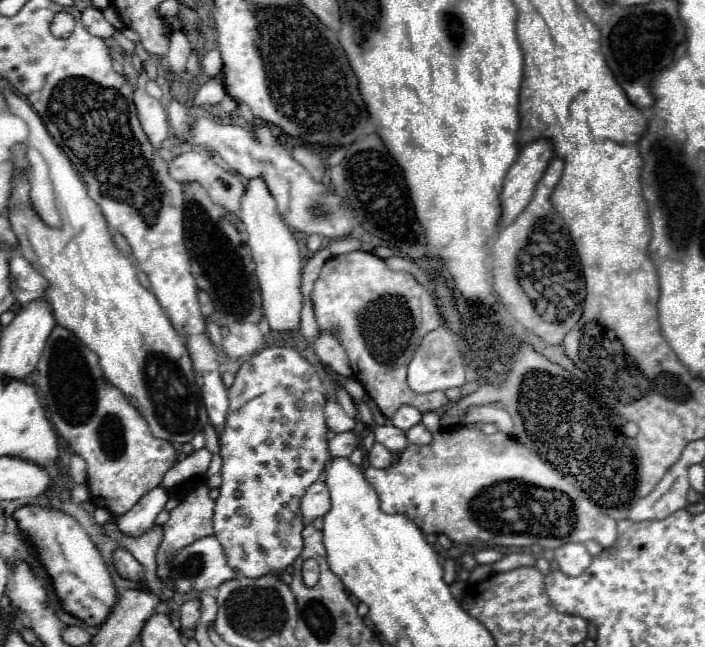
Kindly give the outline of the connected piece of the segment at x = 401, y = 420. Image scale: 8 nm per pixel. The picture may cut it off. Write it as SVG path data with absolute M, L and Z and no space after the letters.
M402 405L402 407L396 411L396 415L390 419L390 423L392 423L394 427L402 429L402 431L408 431L410 427L418 425L420 421L422 421L422 413L420 413L416 407L412 407L412 405Z

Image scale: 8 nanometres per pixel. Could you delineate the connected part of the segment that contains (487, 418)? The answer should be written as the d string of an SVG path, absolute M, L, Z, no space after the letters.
M494 405L470 407L470 411L466 411L466 415L462 415L462 425L470 425L470 423L492 423L502 433L514 435L514 423L502 407L494 407Z

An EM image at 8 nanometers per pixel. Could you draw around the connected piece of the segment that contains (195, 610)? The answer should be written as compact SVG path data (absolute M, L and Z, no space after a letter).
M192 597L180 609L182 629L194 629L198 625L198 619L200 619L200 603L198 603L198 597Z

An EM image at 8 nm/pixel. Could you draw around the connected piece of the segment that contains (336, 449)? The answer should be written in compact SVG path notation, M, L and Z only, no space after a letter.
M352 431L338 433L330 439L330 455L332 457L350 457L350 453L356 449L358 439Z

